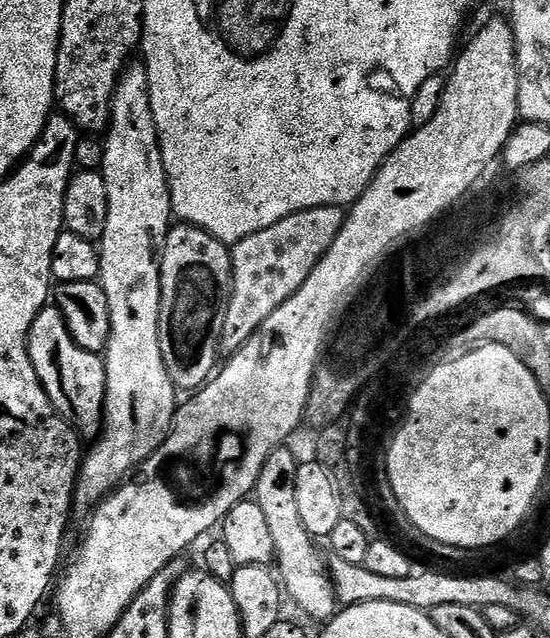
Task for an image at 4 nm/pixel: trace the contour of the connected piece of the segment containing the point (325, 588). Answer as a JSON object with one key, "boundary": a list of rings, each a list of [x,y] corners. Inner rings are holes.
{"boundary":[[[286,445],[279,447],[266,459],[253,497],[264,514],[265,521],[269,525],[269,533],[273,537],[274,562],[279,563],[277,575],[286,598],[290,602],[292,599],[309,618],[330,621],[337,614],[335,586],[331,583],[331,572],[327,569],[325,555],[319,552],[320,544],[315,536],[309,533],[309,529],[305,529],[298,515],[296,491],[298,468],[299,463]]]}

